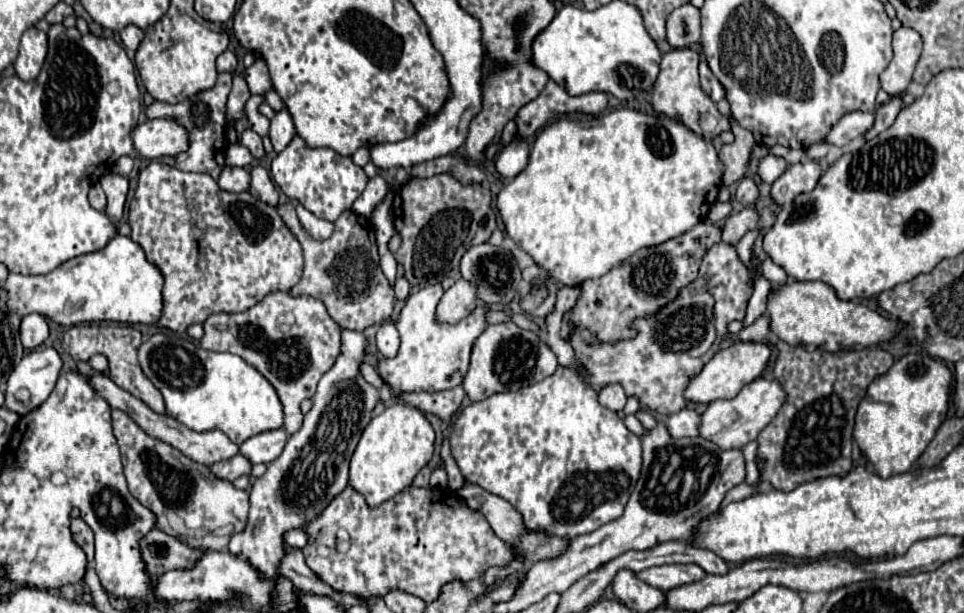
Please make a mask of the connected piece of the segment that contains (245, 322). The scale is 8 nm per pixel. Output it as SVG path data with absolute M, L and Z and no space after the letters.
M275 292L267 294L259 304L255 304L251 310L239 312L239 314L227 314L227 312L217 312L211 314L203 322L203 338L199 340L199 346L205 350L215 350L215 352L231 352L241 356L247 364L255 366L277 390L279 400L283 402L285 410L285 430L289 434L295 434L303 422L303 412L299 410L299 404L305 398L313 398L317 384L321 376L335 364L339 352L341 352L341 328L339 324L327 314L327 308L323 302L311 296L293 296L289 292Z

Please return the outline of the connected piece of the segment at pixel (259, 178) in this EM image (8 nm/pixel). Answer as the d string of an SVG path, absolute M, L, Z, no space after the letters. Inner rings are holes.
M255 166L255 168L251 170L249 194L255 196L257 200L269 204L269 206L277 206L277 200L279 200L277 188L275 188L275 184L271 182L269 172L267 172L265 168L261 168L261 166Z

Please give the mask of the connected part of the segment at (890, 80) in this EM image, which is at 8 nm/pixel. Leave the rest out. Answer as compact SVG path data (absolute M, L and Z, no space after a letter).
M901 26L893 34L893 60L881 74L881 88L889 96L905 94L915 64L921 54L921 36L913 28Z

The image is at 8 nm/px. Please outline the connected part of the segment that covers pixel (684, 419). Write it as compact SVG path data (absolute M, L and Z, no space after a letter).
M679 410L671 416L667 416L667 430L671 438L683 438L683 436L697 436L699 426L699 414L693 410Z

